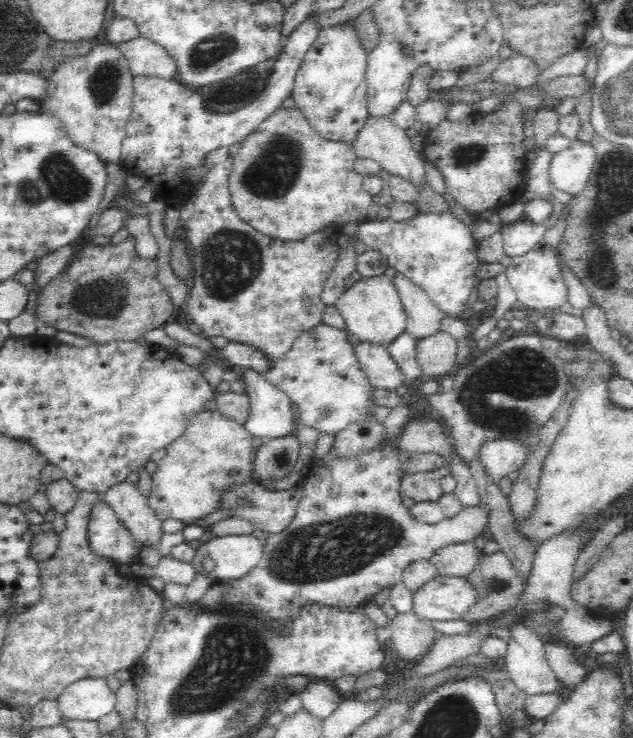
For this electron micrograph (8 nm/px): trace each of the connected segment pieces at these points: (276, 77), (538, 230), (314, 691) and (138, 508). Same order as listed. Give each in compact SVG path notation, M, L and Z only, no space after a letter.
M309 20L302 22L296 32L288 38L288 44L275 62L272 74L264 90L258 98L243 108L232 112L214 112L208 110L202 101L202 94L198 87L188 83L182 83L177 79L167 79L157 76L134 75L134 108L125 126L125 138L121 146L119 165L128 175L140 175L148 184L154 184L154 198L163 202L167 208L179 209L190 202L190 196L197 192L207 177L208 156L218 148L242 143L248 135L269 115L272 114L281 102L291 96L291 90L295 81L295 74L302 62L306 51L312 46L319 30Z
M523 220L514 222L514 224L501 225L498 232L503 238L503 251L510 258L514 258L532 250L544 236L546 228Z
M318 677L308 680L300 698L302 707L312 711L316 717L320 717L322 720L330 716L344 700L332 681Z
M127 481L120 482L99 496L106 499L118 520L128 529L131 544L138 553L146 548L160 546L160 540L164 536L163 520L147 505L147 499L136 485Z

